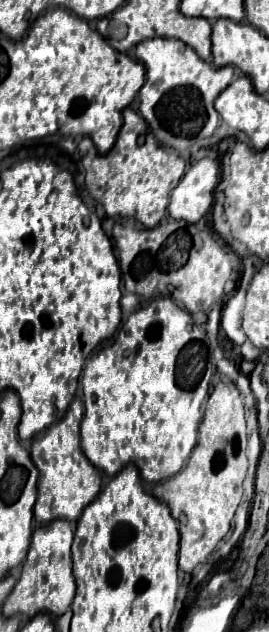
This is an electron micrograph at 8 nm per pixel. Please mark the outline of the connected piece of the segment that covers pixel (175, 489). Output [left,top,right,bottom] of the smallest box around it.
[154,383,248,573]

